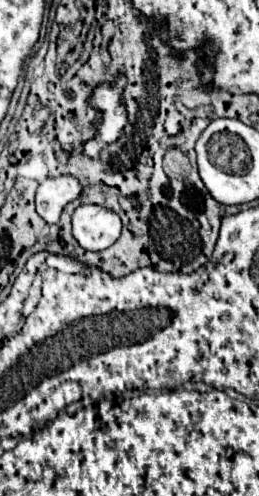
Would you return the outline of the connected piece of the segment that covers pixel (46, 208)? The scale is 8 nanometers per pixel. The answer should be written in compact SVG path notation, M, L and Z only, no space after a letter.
M72 176L44 180L36 191L36 210L48 224L57 224L58 214L62 214L64 206L76 200L80 192L82 192L82 186Z

